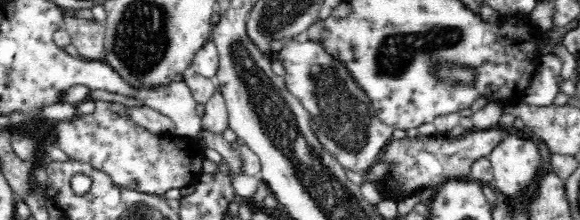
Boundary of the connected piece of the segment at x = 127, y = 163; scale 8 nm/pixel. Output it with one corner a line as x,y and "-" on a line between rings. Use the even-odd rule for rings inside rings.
96,101
94,113
68,122
55,122
54,142
71,159
89,163
110,176
114,185
146,196
164,196
169,189
194,184
203,171
205,150
195,136
154,133
136,124
122,103

